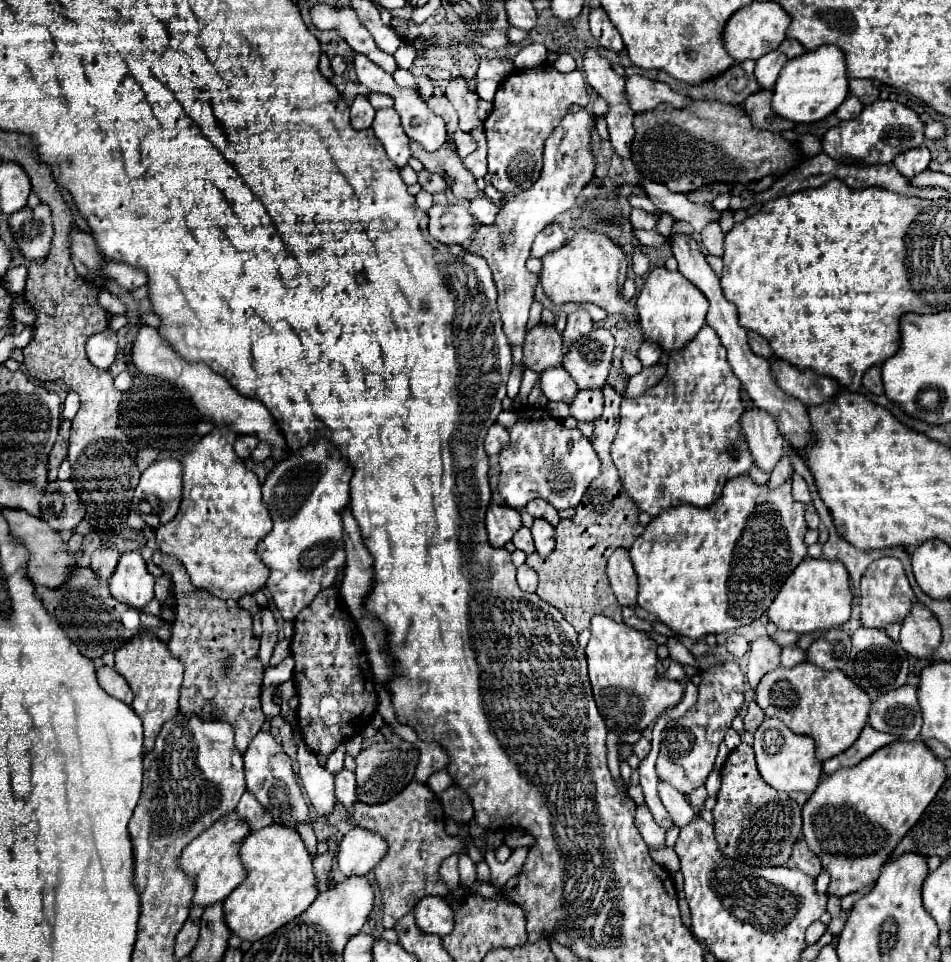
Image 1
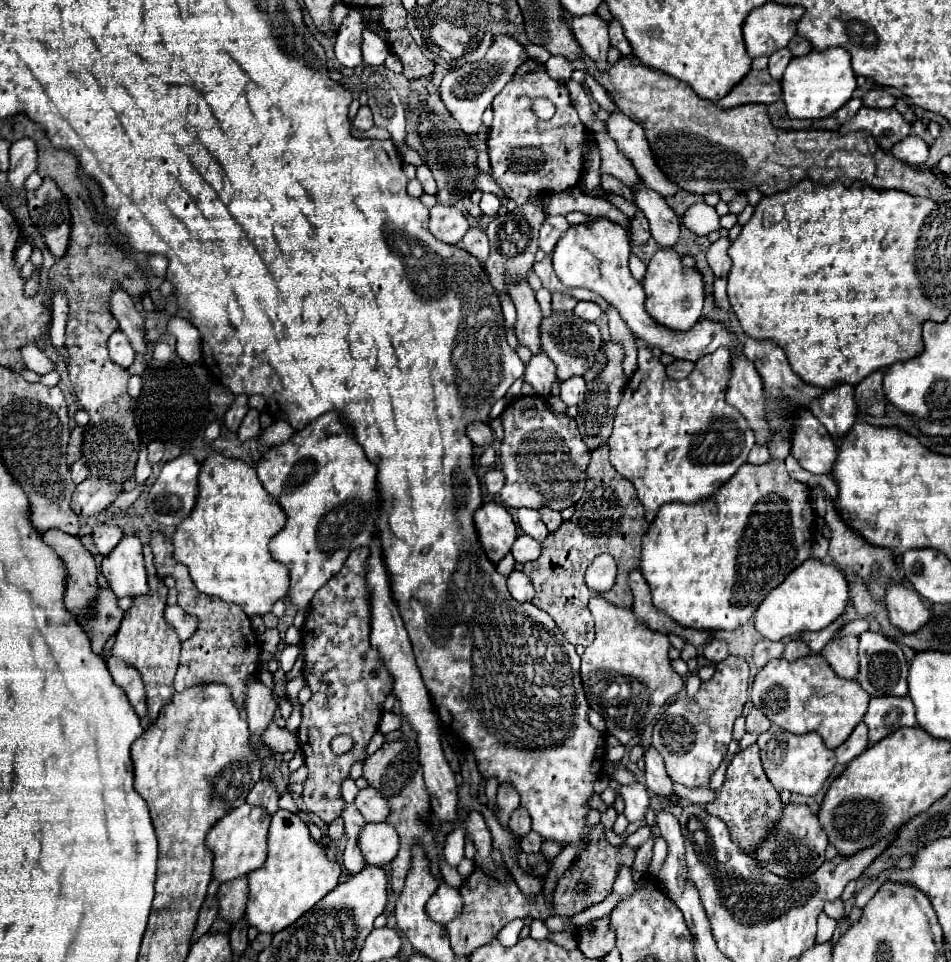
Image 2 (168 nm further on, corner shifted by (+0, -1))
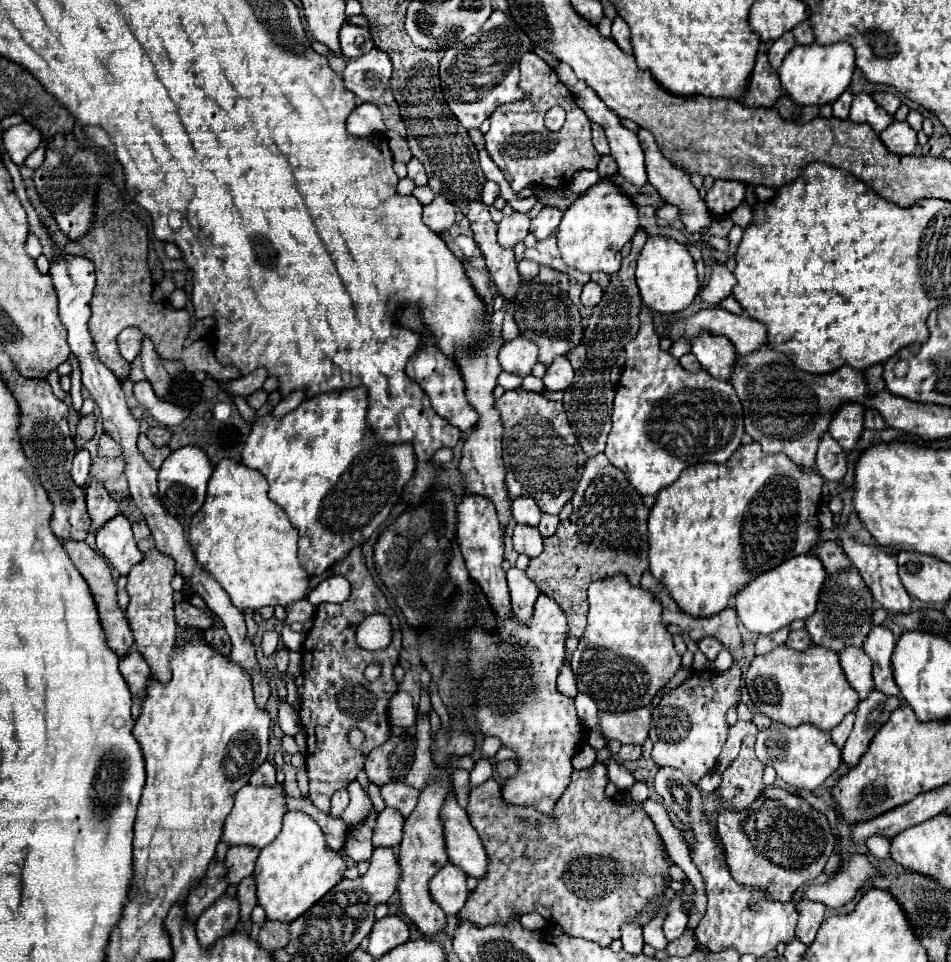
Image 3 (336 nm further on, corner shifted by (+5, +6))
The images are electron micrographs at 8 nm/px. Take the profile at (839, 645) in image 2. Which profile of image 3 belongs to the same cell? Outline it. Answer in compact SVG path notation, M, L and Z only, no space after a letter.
M845 648L843 652L839 652L839 660L849 684L859 694L859 700L865 700L871 694L871 690L875 690L871 676L871 668L873 668L871 660L861 648Z

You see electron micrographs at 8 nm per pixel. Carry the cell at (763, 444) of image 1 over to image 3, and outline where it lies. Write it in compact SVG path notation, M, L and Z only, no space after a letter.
M701 332L691 338L691 352L697 356L699 364L711 374L719 378L731 378L731 368L735 368L735 348L725 336Z

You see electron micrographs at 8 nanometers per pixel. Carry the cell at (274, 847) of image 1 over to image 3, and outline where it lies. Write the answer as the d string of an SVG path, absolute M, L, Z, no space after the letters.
M289 810L283 816L281 834L267 844L255 868L257 900L265 908L267 920L295 920L317 904L333 886L343 880L347 864L343 856L331 850L317 822L301 810Z

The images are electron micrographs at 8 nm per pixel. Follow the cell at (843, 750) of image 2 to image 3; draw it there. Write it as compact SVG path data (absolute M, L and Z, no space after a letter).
M855 712L847 714L847 716L841 720L841 724L831 732L833 742L837 744L837 748L843 748L843 744L845 744L845 740L847 740L847 736L849 736L849 734L851 734L851 730L853 730L853 722L855 722Z

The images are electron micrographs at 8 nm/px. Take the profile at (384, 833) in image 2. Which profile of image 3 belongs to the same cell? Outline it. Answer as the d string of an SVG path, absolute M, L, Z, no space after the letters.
M385 808L383 812L379 812L377 818L377 826L373 830L373 844L377 846L397 846L401 836L403 836L403 824L405 818L395 810L395 808Z

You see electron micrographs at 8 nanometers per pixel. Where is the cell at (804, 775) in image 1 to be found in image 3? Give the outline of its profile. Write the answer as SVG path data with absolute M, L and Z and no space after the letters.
M773 722L767 730L761 730L757 734L755 752L757 758L765 766L773 766L777 776L783 778L789 786L799 786L805 790L815 790L821 786L841 764L841 750L833 744L831 734L819 730L813 724L787 728L779 722Z

